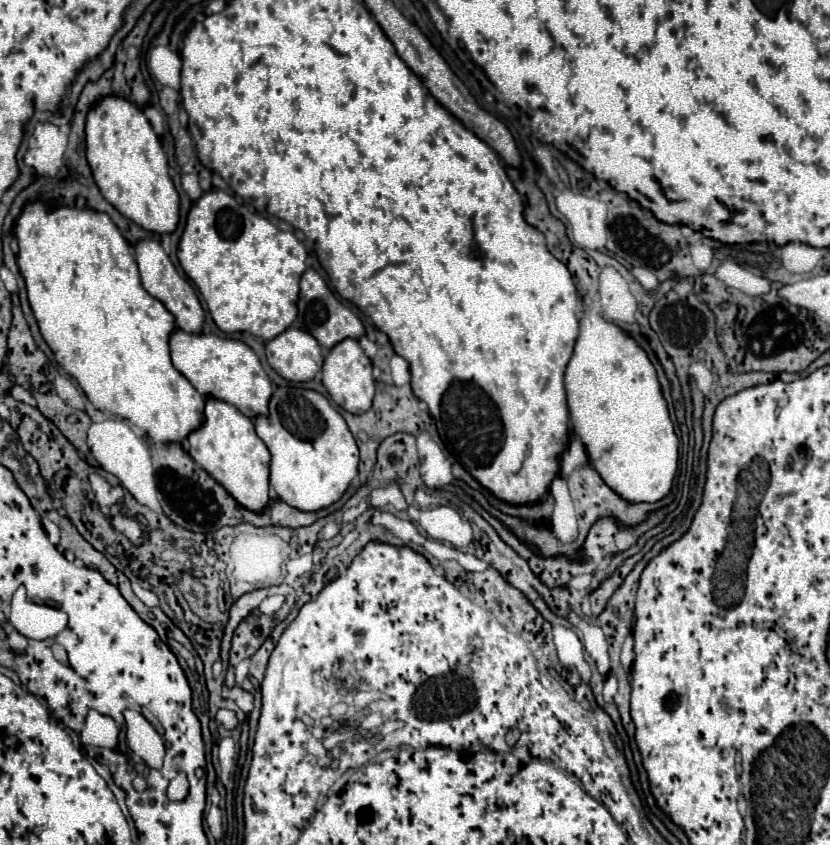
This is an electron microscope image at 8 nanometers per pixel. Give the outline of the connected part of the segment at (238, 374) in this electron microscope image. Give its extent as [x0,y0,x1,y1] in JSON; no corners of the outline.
[171,330,273,420]

